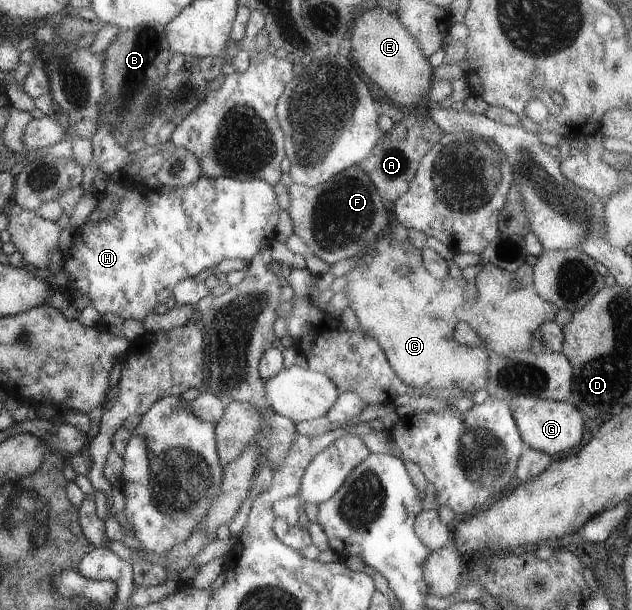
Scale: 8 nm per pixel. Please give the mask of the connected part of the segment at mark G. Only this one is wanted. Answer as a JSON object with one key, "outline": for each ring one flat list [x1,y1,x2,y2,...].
{"outline":[[529,395,509,398,508,407,517,427,519,438,526,447,539,450,549,456,561,456,575,450,583,436,583,421,577,408,566,401,552,401]]}

